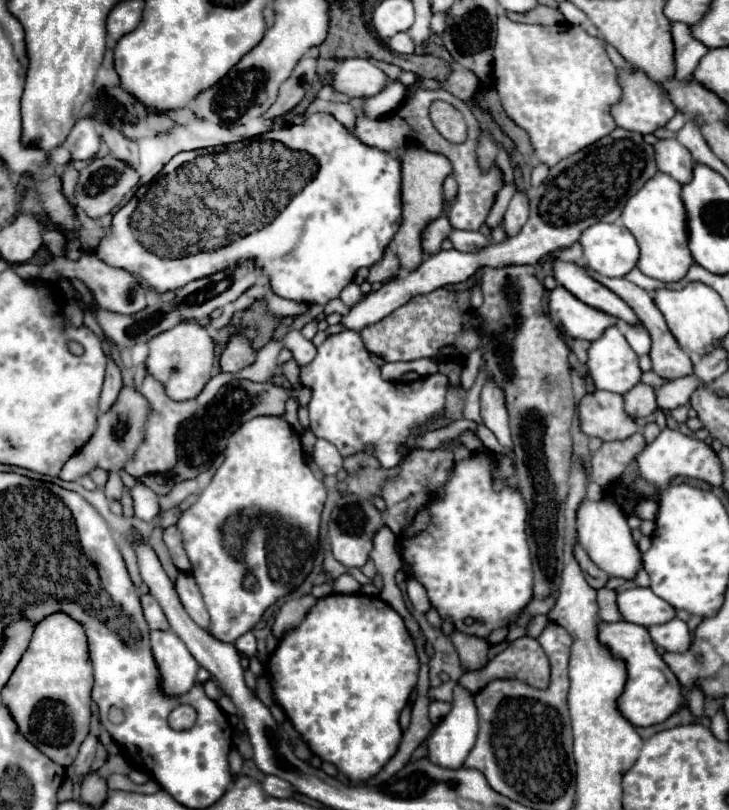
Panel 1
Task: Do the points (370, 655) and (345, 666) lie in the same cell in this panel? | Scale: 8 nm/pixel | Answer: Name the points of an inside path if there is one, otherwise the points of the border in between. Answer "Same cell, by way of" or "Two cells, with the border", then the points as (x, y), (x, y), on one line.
Same cell, by way of (358, 662)

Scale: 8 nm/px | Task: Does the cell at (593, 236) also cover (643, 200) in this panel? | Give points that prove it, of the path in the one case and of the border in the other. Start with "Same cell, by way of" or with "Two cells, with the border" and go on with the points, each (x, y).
Two cells, with the border (619, 222), (634, 235), (638, 242), (639, 257), (636, 266)

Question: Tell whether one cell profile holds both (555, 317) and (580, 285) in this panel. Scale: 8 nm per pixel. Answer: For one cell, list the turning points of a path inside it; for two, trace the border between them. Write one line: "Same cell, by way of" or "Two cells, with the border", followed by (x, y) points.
Two cells, with the border (559, 284), (570, 291), (582, 303), (586, 303), (586, 305), (602, 311), (602, 313), (619, 319), (619, 323)

